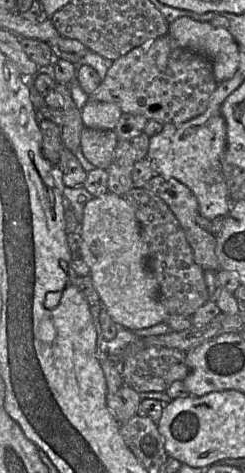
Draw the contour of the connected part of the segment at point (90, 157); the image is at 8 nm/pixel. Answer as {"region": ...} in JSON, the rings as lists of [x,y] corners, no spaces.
{"region":[[[83,127],[80,145],[85,158],[96,168],[107,169],[112,162],[118,138],[114,130]]]}

